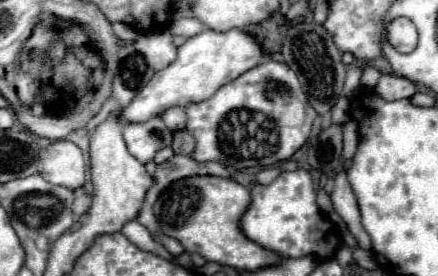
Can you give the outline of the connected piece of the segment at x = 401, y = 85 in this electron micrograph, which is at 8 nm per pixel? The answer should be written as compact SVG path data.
M382 74L374 92L382 98L382 100L404 100L404 98L410 98L412 94L416 94L416 84L406 80L406 78L400 78L400 76L390 76L390 74Z

